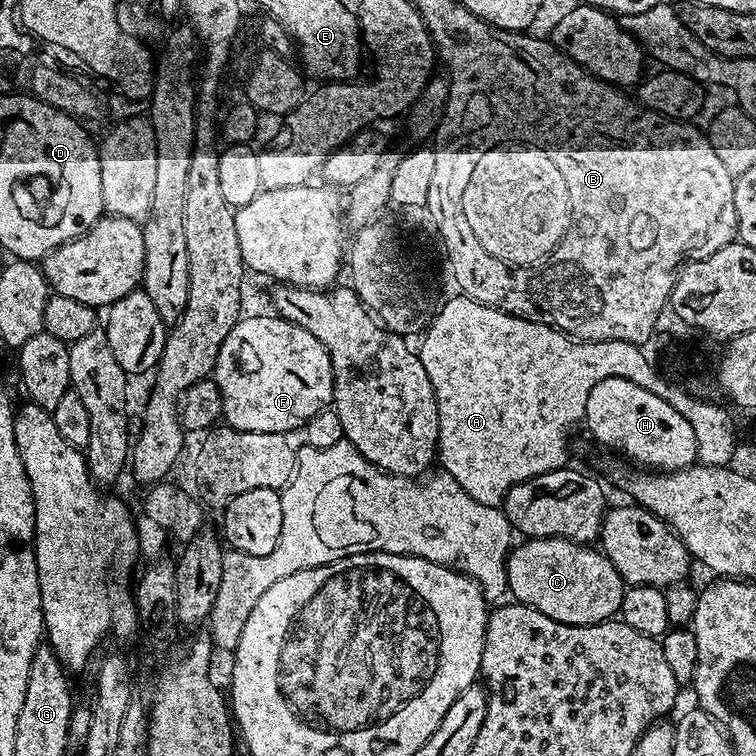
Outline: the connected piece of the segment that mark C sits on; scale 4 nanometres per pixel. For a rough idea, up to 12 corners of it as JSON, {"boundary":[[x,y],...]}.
{"boundary":[[538,536],[508,554],[515,603],[563,624],[619,613],[599,547]]}

